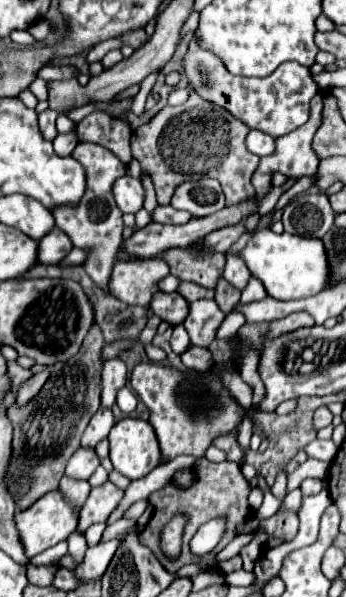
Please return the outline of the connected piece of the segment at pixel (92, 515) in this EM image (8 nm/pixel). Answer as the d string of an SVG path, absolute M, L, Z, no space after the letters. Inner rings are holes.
M104 482L102 486L92 488L88 494L88 500L80 512L80 524L78 524L76 532L84 534L92 524L106 522L108 516L112 514L112 510L122 500L122 496L124 496L124 491L118 486L114 486L112 482Z

